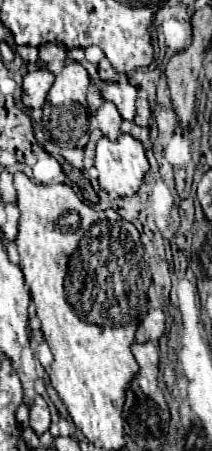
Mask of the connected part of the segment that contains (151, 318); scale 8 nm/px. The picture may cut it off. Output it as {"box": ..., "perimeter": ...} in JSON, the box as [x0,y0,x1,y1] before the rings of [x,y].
{"box":[136,309,166,343],"perimeter":[[[150,309],[146,319],[142,321],[142,325],[136,331],[136,341],[138,343],[148,343],[148,341],[158,341],[166,331],[164,325],[164,313],[162,309]]]}

